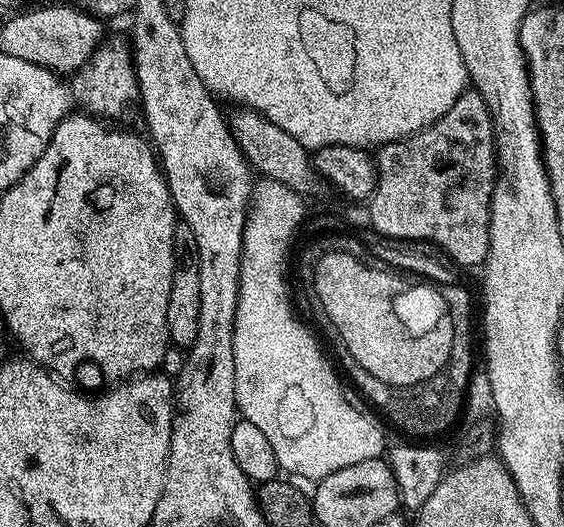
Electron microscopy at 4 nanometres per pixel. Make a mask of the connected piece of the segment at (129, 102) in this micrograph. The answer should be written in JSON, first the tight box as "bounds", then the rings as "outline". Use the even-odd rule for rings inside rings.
{"bounds":[72,39,141,121],"outline":[[[121,39],[102,42],[92,59],[72,76],[73,91],[82,112],[96,115],[106,121],[117,121],[120,115],[138,106],[141,89],[137,84],[137,66],[133,63],[130,44]]]}

